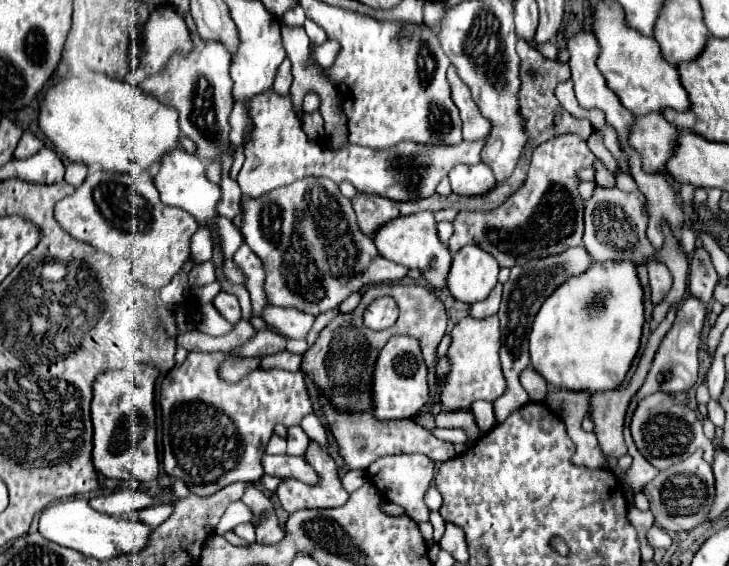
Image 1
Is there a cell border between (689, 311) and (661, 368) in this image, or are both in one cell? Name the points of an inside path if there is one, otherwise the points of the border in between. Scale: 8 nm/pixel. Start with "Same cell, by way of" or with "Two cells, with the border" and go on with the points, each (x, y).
Same cell, by way of (675, 332)

